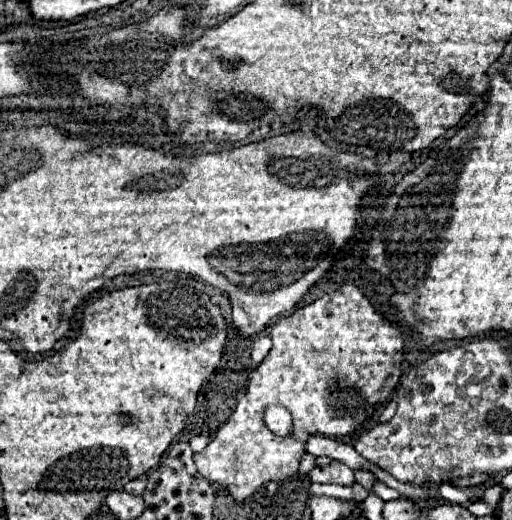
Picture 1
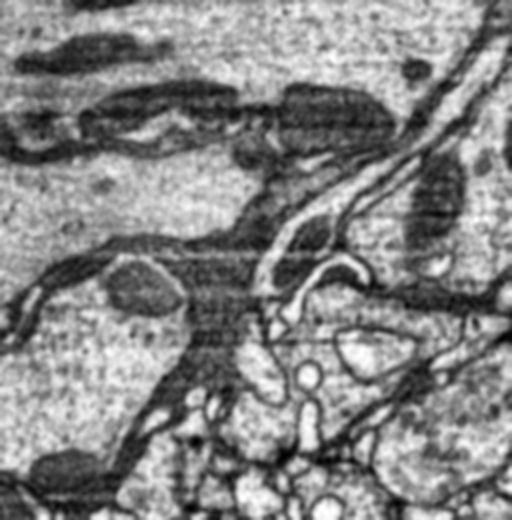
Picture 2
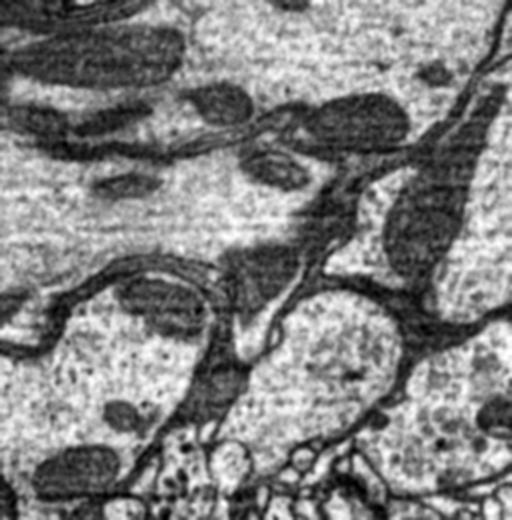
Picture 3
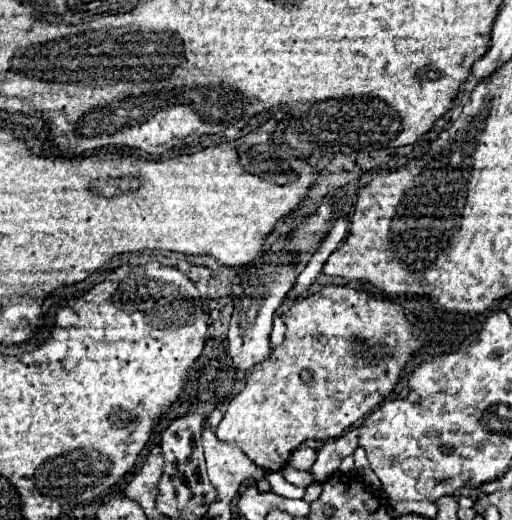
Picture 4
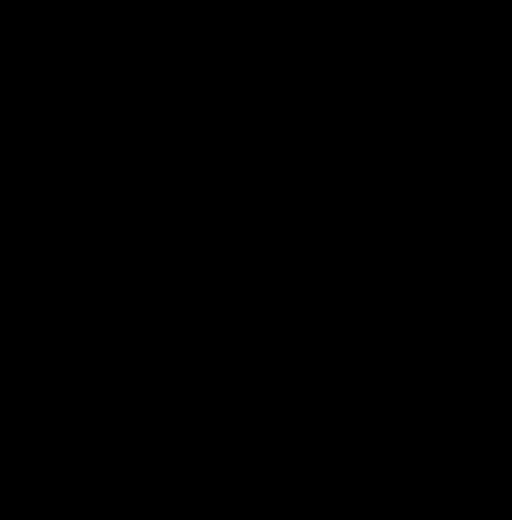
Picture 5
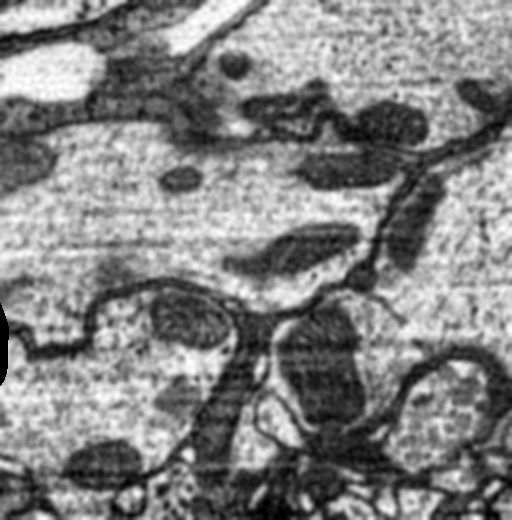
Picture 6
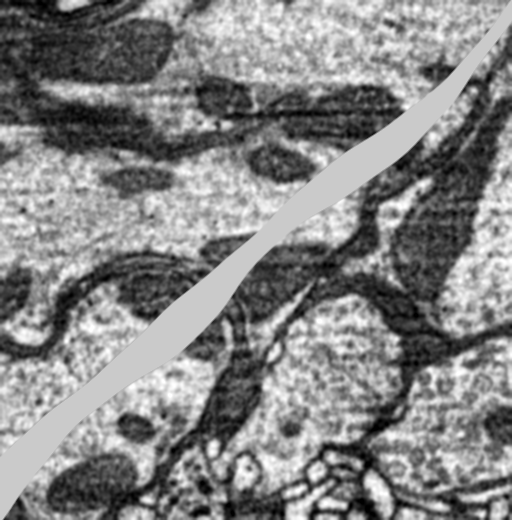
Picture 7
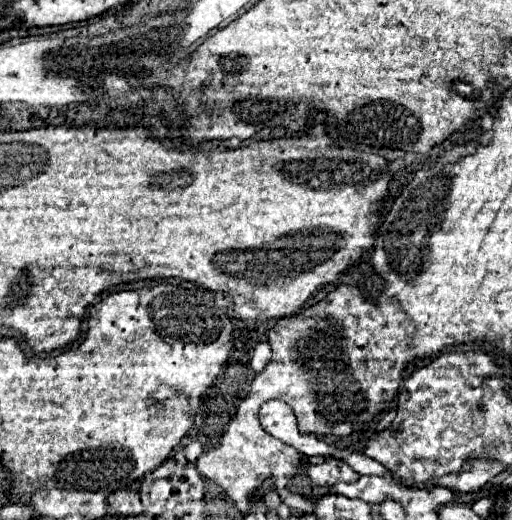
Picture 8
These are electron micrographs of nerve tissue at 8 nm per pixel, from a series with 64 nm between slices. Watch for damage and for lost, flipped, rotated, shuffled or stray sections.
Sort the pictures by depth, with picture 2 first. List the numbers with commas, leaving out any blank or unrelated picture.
2, 4, 3, 7, 1, 8, 6

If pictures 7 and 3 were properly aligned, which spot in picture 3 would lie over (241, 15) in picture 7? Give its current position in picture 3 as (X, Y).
(252, 26)

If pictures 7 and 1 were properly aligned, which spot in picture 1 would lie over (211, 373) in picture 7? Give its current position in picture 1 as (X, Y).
(197, 359)

